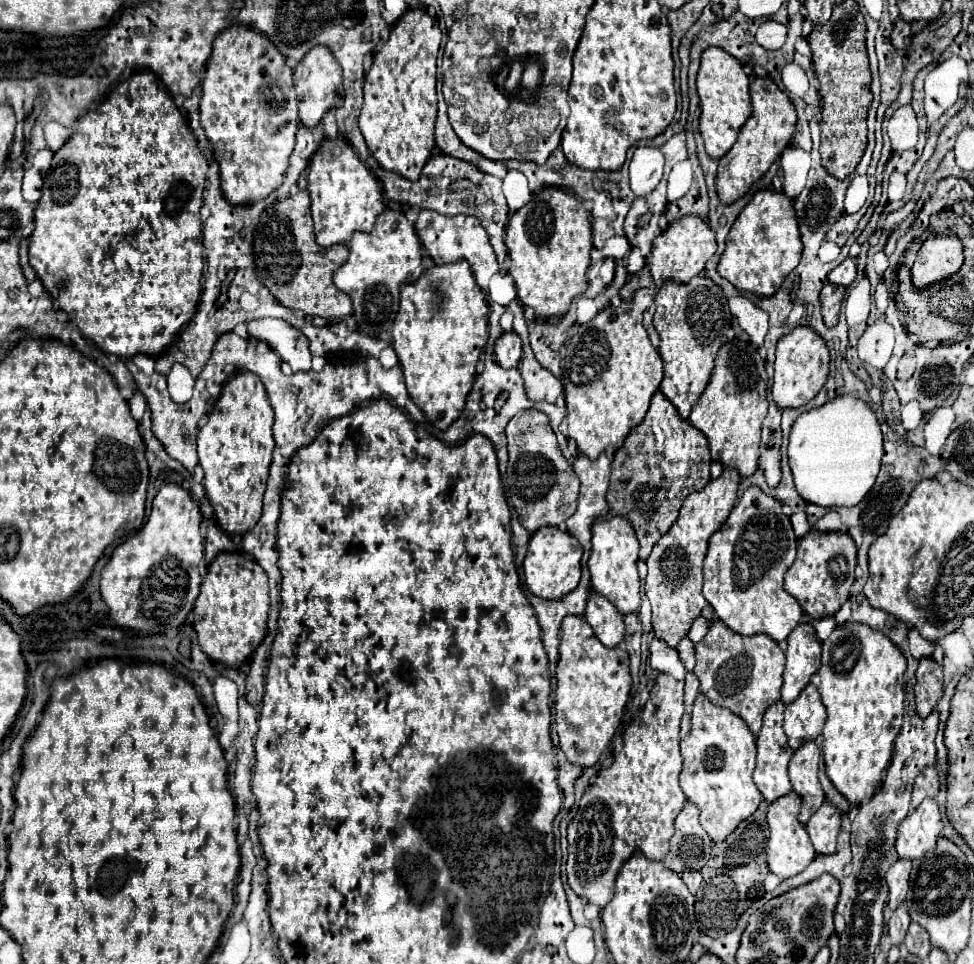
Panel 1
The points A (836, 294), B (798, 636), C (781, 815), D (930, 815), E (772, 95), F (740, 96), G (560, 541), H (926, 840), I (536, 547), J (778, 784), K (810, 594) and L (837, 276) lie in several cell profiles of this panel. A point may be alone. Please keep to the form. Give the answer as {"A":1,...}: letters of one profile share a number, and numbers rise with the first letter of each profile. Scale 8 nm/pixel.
{"A":1,"B":2,"C":3,"D":4,"E":5,"F":6,"G":7,"H":4,"I":7,"J":8,"K":9,"L":10}

